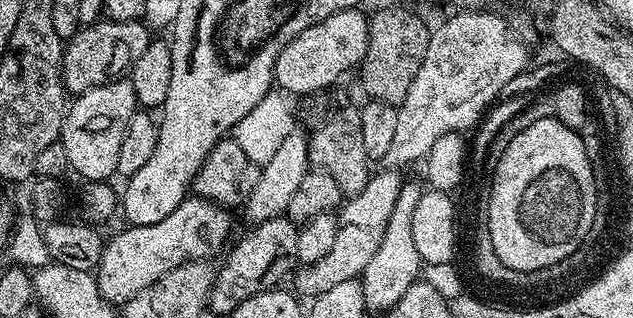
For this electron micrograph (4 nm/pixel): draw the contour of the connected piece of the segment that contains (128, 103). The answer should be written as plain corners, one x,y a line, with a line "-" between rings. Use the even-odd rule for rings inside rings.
112,80
78,95
68,105
63,116
61,141
67,165
88,182
106,182
116,177
117,155
121,153
121,139
125,128
135,115
137,103
133,84
129,80

